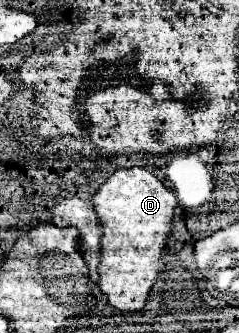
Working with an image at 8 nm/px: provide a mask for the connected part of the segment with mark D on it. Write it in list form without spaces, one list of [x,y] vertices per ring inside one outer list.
[[[119,169],[93,195],[93,207],[101,219],[105,235],[101,239],[99,287],[109,303],[123,311],[143,311],[151,287],[161,271],[161,251],[167,247],[173,231],[177,199],[171,189],[161,185],[147,169]]]

